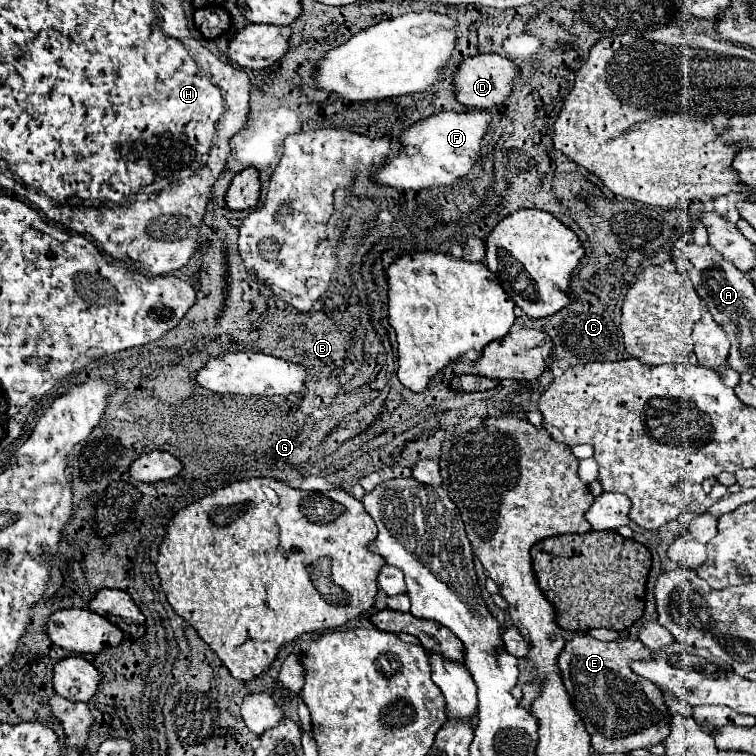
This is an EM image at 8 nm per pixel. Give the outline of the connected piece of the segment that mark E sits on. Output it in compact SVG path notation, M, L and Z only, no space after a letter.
M576 634L570 642L566 642L558 656L560 676L566 692L570 694L572 706L592 738L594 752L630 754L638 748L662 744L668 738L672 716L662 690L630 668L632 662L650 660L652 656L654 652L634 638L600 642L588 634Z

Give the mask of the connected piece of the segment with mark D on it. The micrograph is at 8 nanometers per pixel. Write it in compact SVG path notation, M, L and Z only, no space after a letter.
M478 54L472 58L464 58L460 64L454 86L458 88L458 100L470 108L494 108L510 98L514 84L518 82L522 70L514 64L514 60L500 56L500 54Z

